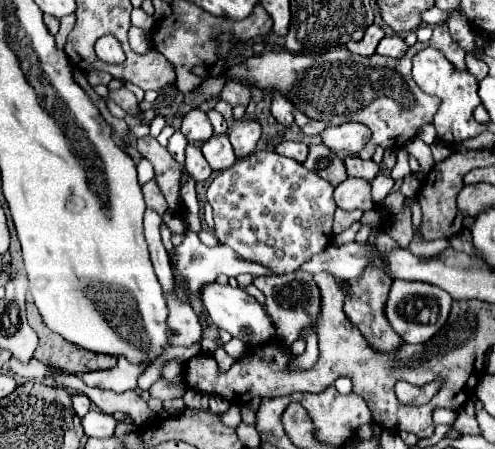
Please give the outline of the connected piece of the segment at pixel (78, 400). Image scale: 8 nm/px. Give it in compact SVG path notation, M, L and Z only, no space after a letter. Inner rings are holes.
M73 394L73 410L79 418L83 418L91 408L91 400L85 394Z

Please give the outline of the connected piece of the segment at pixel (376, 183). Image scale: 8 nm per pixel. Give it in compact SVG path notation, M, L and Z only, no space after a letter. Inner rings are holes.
M385 168L381 174L375 176L375 180L371 180L371 194L375 202L383 202L385 196L391 192L393 188L393 178L391 178L391 170Z

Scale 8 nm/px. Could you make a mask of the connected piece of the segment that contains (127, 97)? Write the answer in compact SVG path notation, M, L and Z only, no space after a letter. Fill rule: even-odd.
M125 86L119 88L117 92L111 92L109 98L115 100L115 102L117 102L117 104L127 112L127 114L131 114L131 116L135 116L135 118L141 114L141 108L139 108L139 102L137 102L135 94L129 92Z

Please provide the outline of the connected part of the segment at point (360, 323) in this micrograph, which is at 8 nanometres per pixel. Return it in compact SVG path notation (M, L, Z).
M377 268L373 270L367 270L363 274L363 278L357 278L353 282L347 284L347 296L345 296L345 308L343 312L347 314L347 318L351 320L351 324L355 324L363 336L367 336L367 342L371 344L371 348L379 348L381 352L389 352L389 350L395 350L397 346L401 346L401 336L397 336L393 332L393 328L389 326L385 314L383 314L383 308L385 308L385 300L387 300L387 292L389 292L389 286L391 286L391 280L389 276L385 276L383 272L379 272Z

